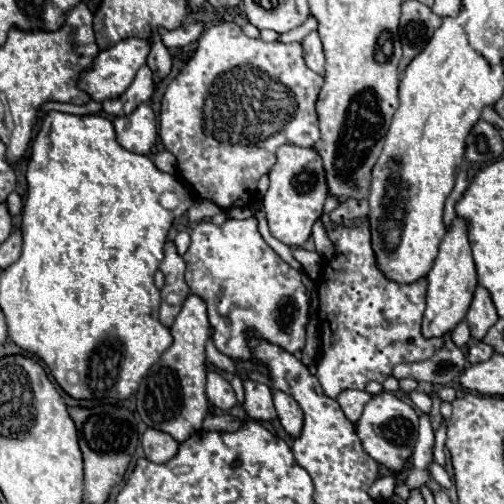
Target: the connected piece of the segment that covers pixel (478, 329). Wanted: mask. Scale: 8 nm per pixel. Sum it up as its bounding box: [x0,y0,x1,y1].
[465,286,499,340]

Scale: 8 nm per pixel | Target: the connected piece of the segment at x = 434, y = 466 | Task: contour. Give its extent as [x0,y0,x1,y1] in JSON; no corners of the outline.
[429,462,453,488]

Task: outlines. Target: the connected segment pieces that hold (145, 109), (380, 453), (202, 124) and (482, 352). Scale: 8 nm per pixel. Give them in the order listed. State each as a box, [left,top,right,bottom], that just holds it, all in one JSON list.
[[115,104,157,154],[355,392,419,472],[159,22,323,208],[467,342,493,364]]

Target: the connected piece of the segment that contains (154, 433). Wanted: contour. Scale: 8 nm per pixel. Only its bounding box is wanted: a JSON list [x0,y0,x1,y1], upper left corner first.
[141,430,179,464]

